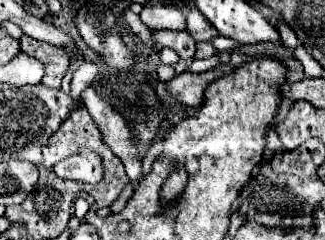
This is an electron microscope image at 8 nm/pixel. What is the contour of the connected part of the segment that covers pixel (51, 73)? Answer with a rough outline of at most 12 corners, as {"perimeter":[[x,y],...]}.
{"perimeter":[[21,36],[25,54],[43,60],[41,84],[60,89],[70,64],[63,46]]}

